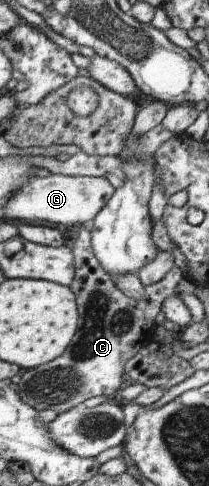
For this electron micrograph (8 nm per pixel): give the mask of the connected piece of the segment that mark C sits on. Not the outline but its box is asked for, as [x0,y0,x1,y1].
[18,226,184,414]

